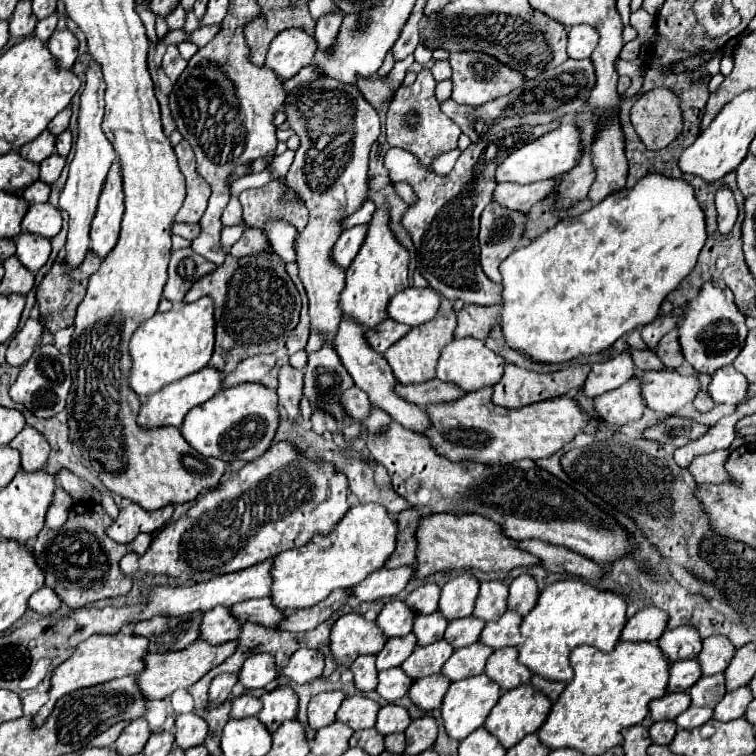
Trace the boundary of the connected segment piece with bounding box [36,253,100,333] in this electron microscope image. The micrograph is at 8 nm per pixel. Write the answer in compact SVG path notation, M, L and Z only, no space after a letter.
M88 253L86 261L78 269L68 269L68 267L64 267L64 263L54 263L50 273L36 287L36 303L40 307L40 321L46 331L56 333L58 329L70 327L74 323L76 309L86 295L88 279L94 271L98 271L98 267L100 267L100 261L98 261L98 257L94 257L94 253Z

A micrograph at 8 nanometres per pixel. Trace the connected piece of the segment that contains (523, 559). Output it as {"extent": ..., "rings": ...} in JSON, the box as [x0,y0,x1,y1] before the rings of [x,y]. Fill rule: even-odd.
{"extent":[416,513,538,579],"rings":[[[428,513],[418,521],[416,527],[416,579],[438,571],[454,569],[480,569],[480,571],[510,571],[514,567],[538,565],[536,557],[520,551],[514,539],[508,539],[500,525],[484,519],[480,515],[448,515],[448,513]]]}

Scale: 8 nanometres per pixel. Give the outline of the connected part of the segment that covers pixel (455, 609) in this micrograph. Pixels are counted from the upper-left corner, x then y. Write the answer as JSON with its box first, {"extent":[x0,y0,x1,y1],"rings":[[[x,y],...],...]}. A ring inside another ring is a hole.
{"extent":[440,573,480,621],"rings":[[[462,573],[452,577],[440,595],[440,613],[452,621],[460,617],[470,617],[474,611],[474,601],[478,597],[480,581],[472,573]]]}

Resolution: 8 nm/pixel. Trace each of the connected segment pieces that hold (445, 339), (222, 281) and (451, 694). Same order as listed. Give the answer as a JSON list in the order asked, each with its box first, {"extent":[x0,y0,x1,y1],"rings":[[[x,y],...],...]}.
[{"extent":[384,297,456,385],"rings":[[[442,297],[436,319],[422,323],[418,327],[412,327],[408,335],[404,335],[384,353],[384,359],[388,361],[396,381],[402,385],[408,385],[408,383],[424,383],[436,377],[436,363],[440,357],[440,349],[454,339],[454,329],[456,329],[456,313],[452,309],[452,301]]]},{"extent":[184,255,302,373],"rings":[[[226,255],[216,271],[204,275],[192,285],[184,303],[192,303],[204,295],[212,297],[216,319],[216,345],[208,367],[220,373],[234,371],[234,367],[246,357],[274,353],[284,347],[286,337],[298,323],[302,305],[300,293],[278,255],[254,255],[242,259]]]},{"extent":[442,673,500,741],"rings":[[[486,673],[476,675],[476,677],[468,677],[468,679],[460,679],[454,681],[450,685],[450,689],[444,695],[444,703],[442,703],[442,721],[446,727],[446,733],[456,739],[462,741],[466,739],[472,731],[476,731],[478,727],[484,725],[488,713],[492,711],[492,707],[498,703],[500,699],[500,687],[496,681],[492,681]]]}]

